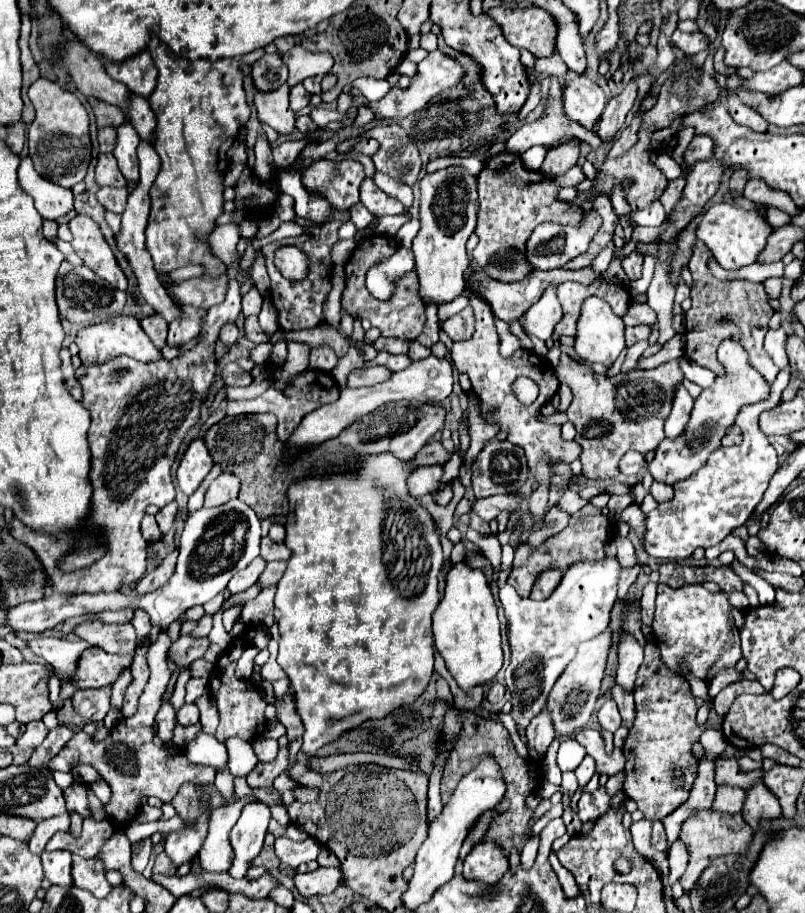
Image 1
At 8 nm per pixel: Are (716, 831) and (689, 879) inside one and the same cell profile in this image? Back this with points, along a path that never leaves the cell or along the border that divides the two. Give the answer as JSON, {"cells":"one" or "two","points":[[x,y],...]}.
{"cells":"one","points":[[699,853]]}

